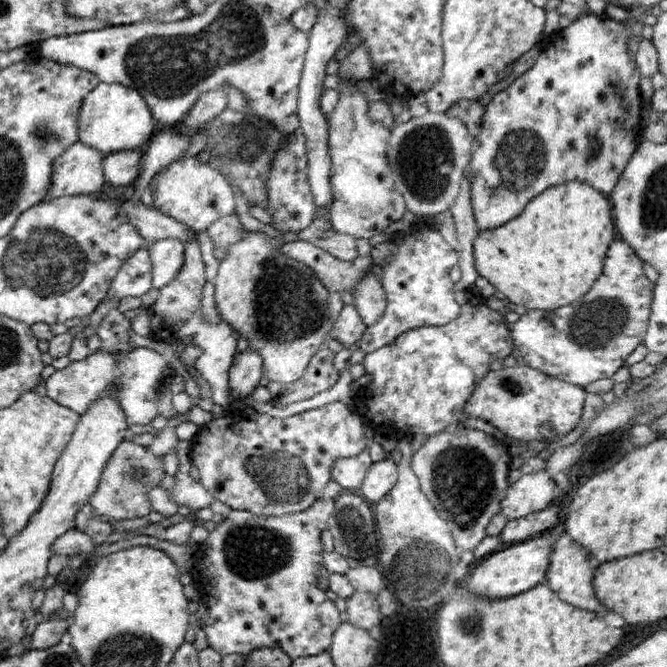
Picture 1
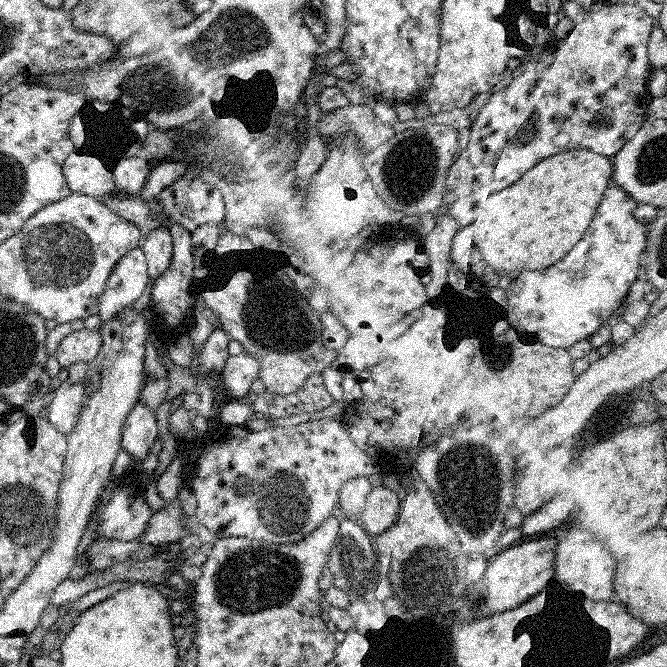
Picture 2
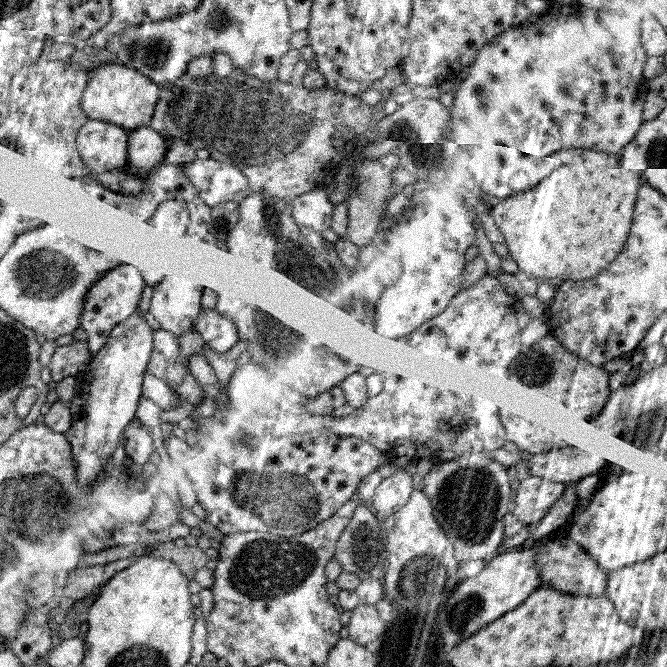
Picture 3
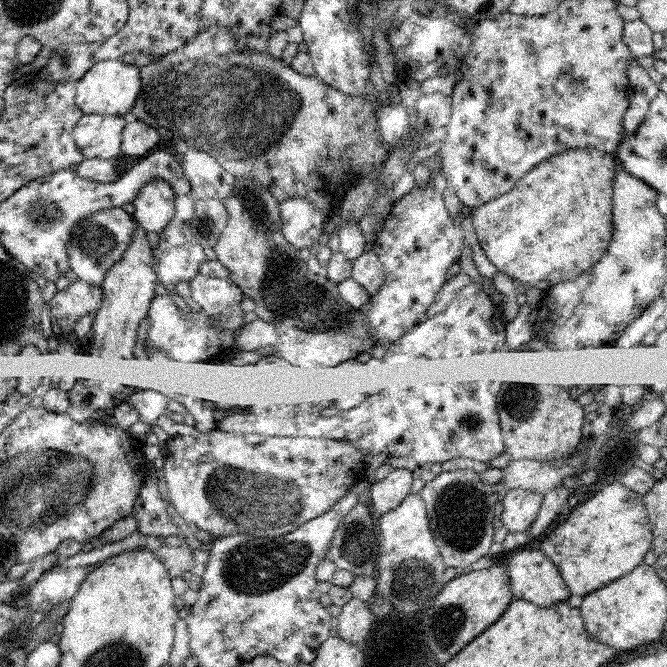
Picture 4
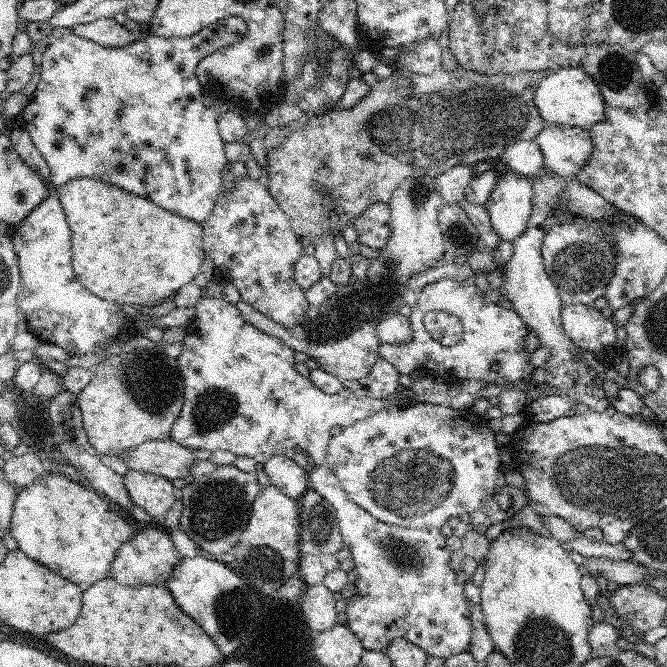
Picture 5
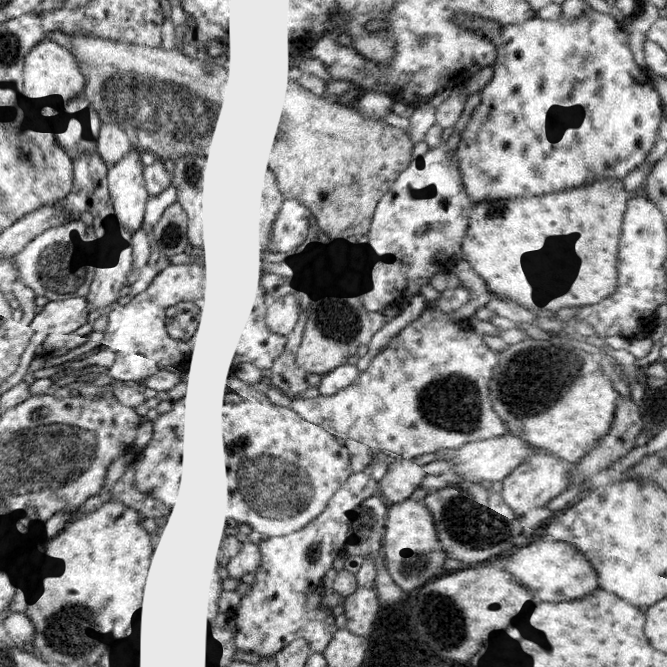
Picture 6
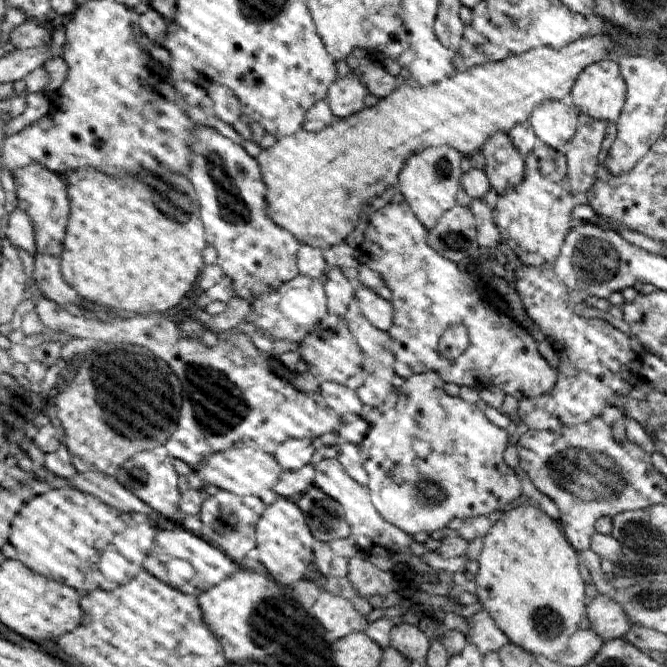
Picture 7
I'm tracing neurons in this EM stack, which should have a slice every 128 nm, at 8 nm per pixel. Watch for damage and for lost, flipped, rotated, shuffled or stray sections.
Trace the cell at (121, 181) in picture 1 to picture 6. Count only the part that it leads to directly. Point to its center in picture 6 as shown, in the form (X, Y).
(113, 143)

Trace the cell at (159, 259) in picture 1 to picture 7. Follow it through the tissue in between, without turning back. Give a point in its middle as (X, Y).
(503, 168)

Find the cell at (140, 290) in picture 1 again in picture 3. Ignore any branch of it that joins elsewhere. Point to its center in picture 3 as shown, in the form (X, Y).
(118, 294)

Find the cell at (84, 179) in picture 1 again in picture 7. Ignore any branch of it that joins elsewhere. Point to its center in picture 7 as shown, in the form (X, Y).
(554, 123)

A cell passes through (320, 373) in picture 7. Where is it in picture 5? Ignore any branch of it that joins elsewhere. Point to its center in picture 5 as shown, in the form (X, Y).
(340, 335)

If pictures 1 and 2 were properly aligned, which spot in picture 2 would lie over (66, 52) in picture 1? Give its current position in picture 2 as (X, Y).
(58, 79)

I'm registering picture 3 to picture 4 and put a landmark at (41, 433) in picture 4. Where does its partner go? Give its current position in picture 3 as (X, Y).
(35, 454)

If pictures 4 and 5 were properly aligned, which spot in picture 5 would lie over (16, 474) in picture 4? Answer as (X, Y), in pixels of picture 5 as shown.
(650, 469)

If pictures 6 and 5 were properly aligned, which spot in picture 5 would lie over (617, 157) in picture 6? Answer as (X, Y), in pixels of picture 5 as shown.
(68, 158)

